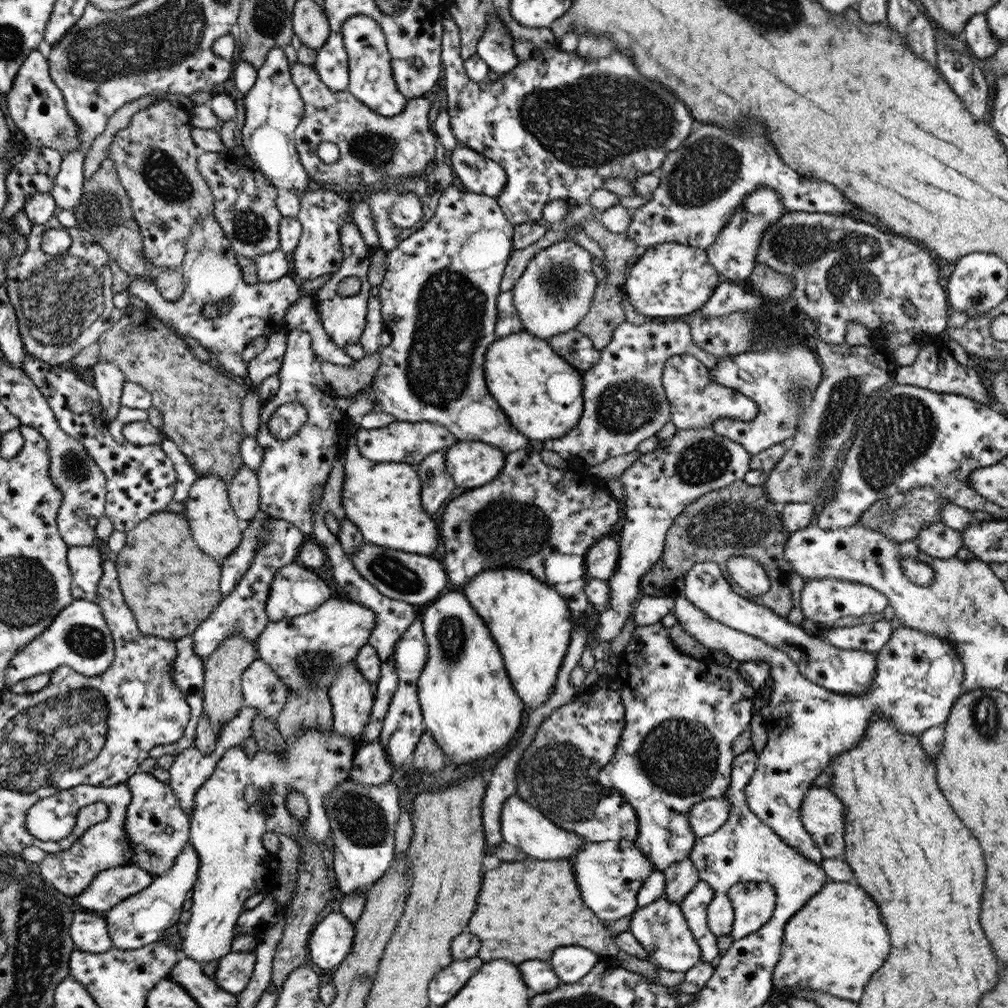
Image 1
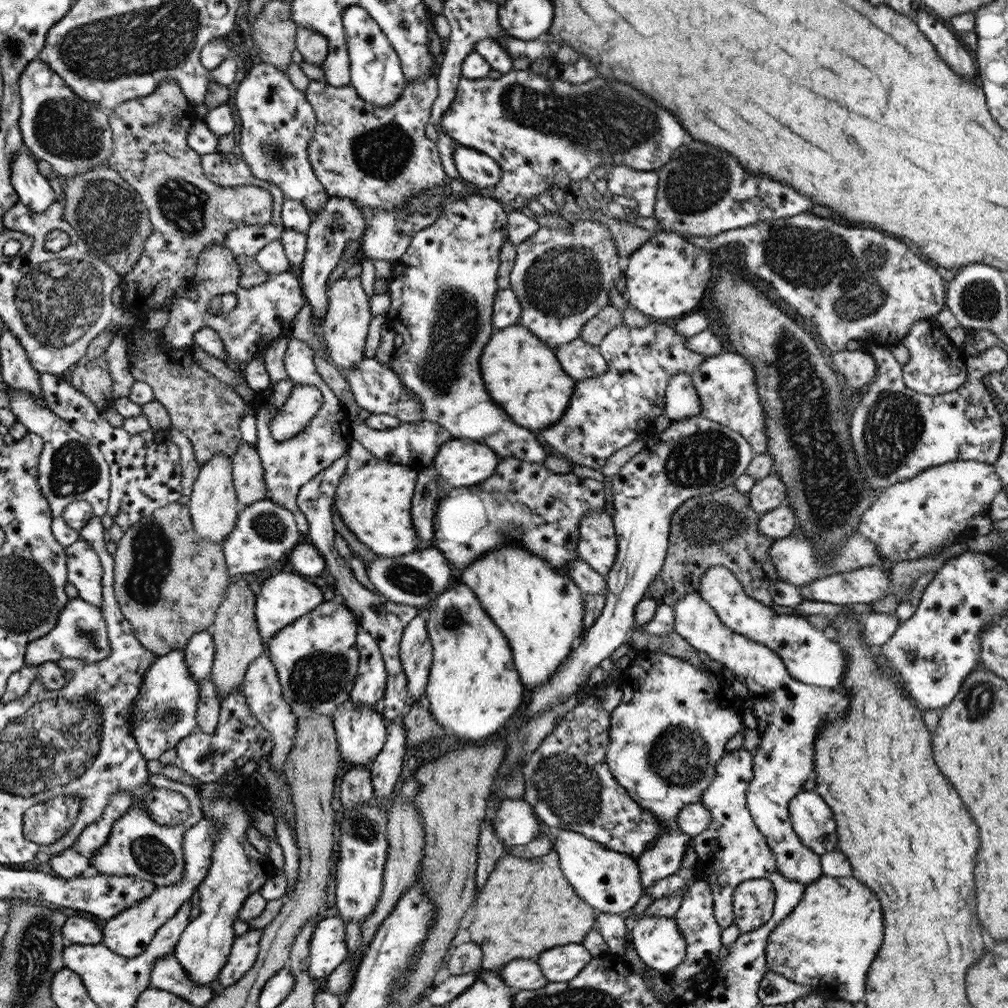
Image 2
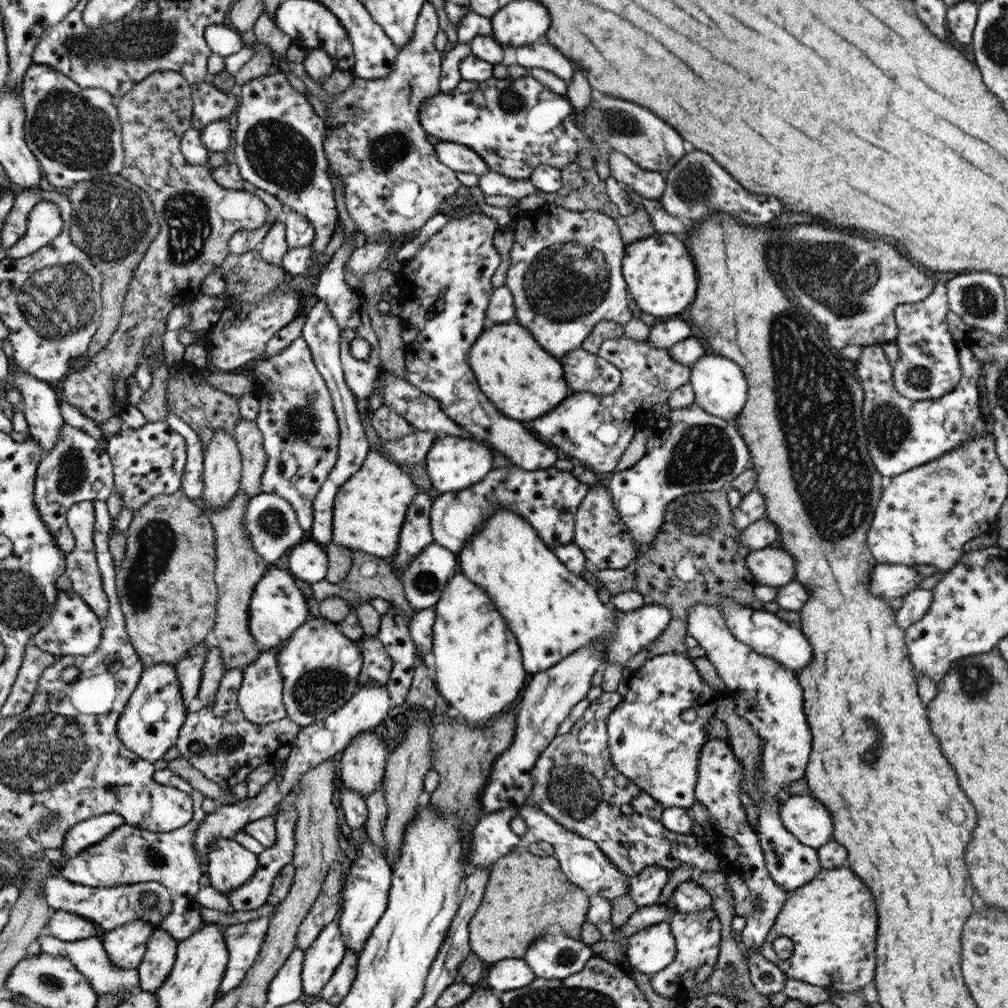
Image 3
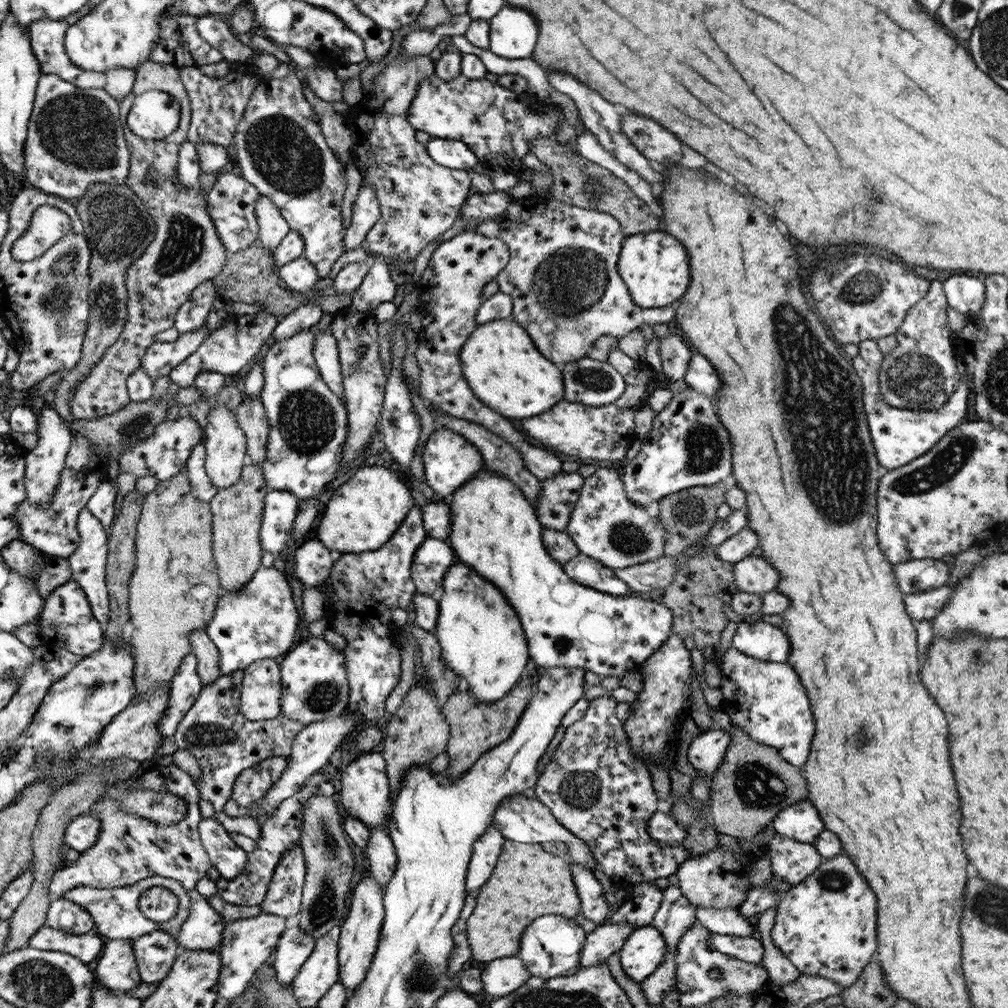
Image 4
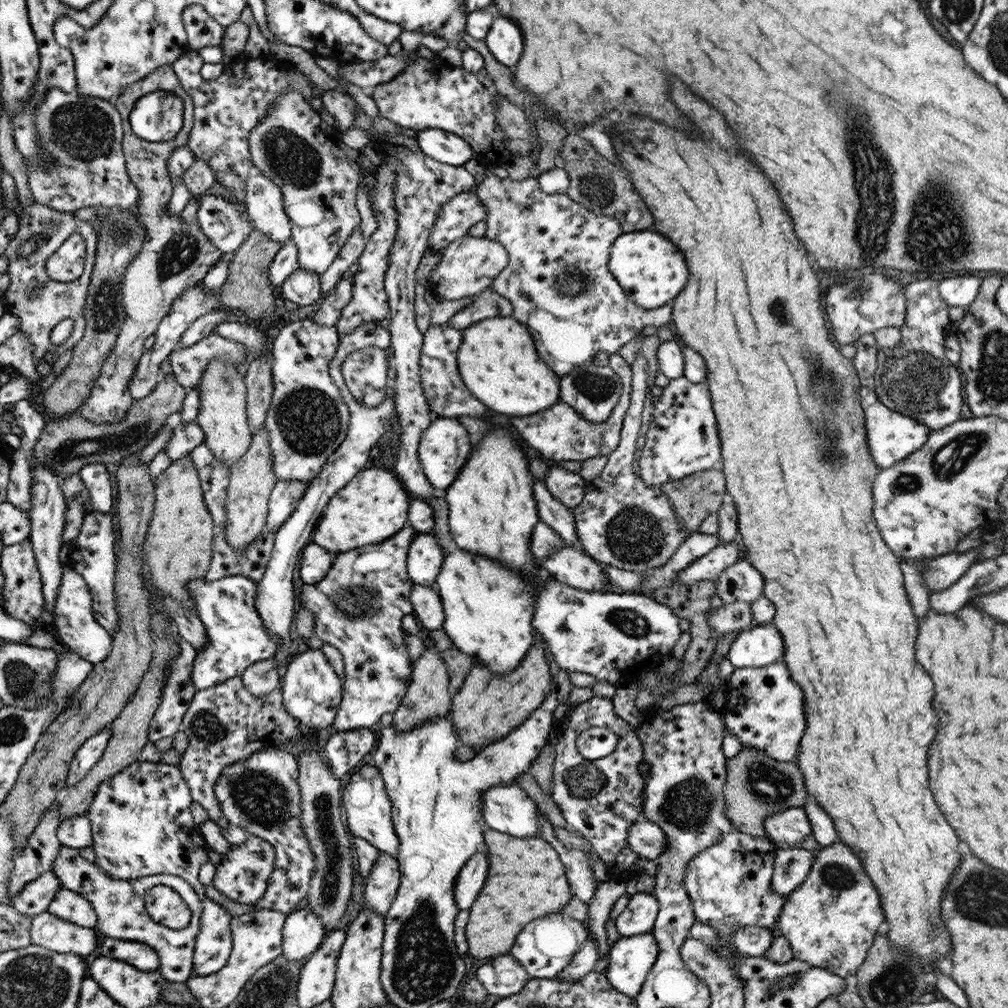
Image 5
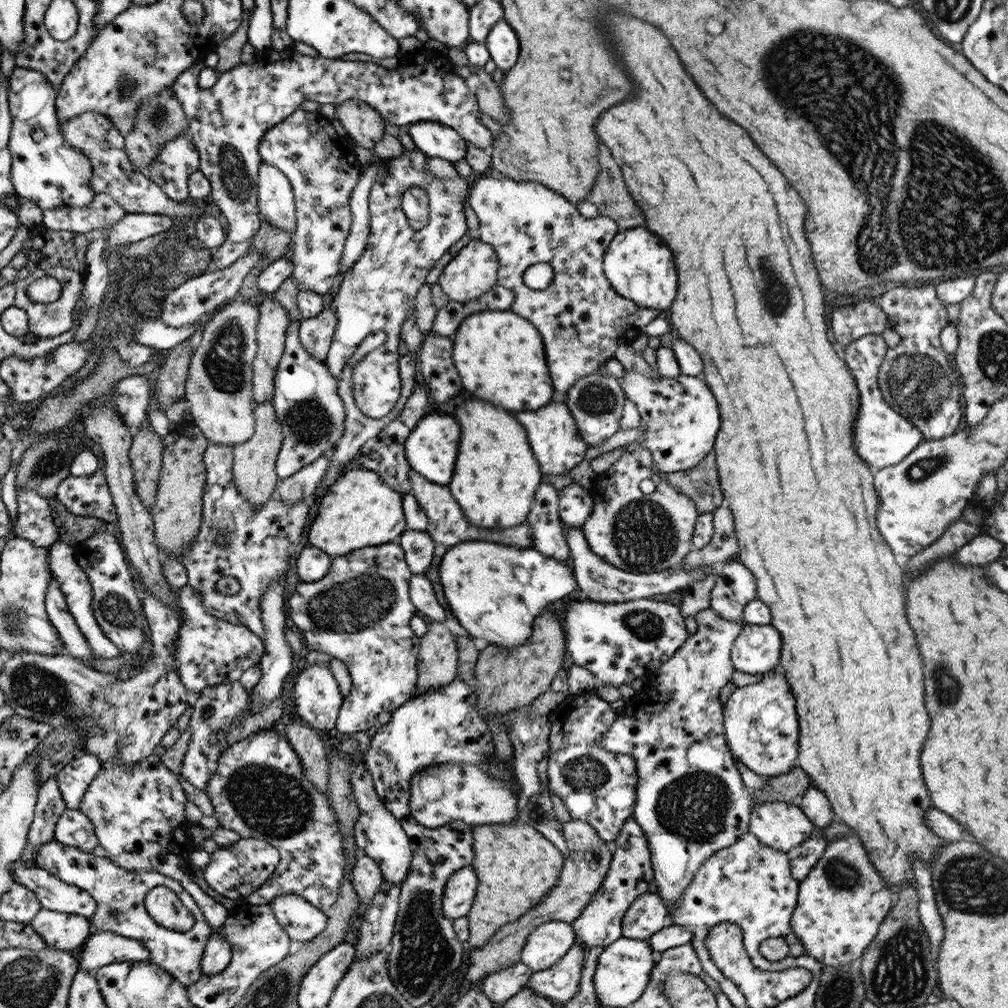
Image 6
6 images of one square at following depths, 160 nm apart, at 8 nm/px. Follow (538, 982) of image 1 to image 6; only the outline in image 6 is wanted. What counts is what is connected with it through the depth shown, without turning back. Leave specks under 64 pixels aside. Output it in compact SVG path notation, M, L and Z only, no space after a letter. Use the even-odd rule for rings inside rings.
M520 961L512 966L490 972L481 982L483 993L494 1003L506 1002L526 986L533 970Z

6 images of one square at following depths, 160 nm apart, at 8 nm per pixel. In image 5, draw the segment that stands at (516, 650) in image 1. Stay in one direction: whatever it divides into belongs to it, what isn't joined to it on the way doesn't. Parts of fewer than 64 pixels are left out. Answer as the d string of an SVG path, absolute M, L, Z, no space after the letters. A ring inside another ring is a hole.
M504 428L488 430L488 434L471 450L471 455L460 469L456 480L444 492L449 508L449 529L455 535L456 544L462 550L499 560L528 577L537 586L532 601L532 628L535 636L544 642L547 655L555 668L584 672L597 681L615 684L626 675L652 676L672 654L672 648L683 634L679 626L680 619L668 606L653 600L649 593L580 591L551 576L530 550L533 528L540 521L533 495L533 479L529 460L512 432Z

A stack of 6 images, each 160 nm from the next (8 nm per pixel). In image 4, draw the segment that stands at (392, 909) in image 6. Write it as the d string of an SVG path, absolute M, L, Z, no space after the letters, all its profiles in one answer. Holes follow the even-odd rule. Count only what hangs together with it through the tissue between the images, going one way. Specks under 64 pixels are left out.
M382 826L370 828L370 838L364 854L369 865L369 875L376 878L376 883L385 887L392 881L397 867L395 846L386 828Z

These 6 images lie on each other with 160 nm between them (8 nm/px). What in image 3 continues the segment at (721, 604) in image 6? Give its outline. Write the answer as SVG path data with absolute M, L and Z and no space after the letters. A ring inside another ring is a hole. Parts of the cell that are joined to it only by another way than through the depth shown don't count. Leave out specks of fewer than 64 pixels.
M779 546L747 554L747 567L760 586L782 586L795 580L795 558Z

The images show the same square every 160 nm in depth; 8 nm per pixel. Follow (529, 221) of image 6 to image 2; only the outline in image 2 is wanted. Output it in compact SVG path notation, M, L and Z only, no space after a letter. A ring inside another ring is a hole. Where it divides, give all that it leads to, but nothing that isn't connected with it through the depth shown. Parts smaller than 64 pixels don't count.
M582 219L571 224L569 233L540 227L529 239L519 244L515 265L509 276L510 288L522 307L518 324L524 325L554 350L581 336L584 324L610 303L608 291L614 288L621 275L611 232L600 221Z

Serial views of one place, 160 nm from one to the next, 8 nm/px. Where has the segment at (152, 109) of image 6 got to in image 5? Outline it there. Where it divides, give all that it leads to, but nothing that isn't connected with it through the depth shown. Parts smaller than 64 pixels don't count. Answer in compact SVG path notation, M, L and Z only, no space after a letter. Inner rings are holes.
M168 64L157 68L126 89L119 98L114 99L113 103L122 114L122 120L126 125L126 132L123 136L123 153L127 158L127 172L142 194L135 211L142 224L146 226L147 238L143 249L136 259L132 260L132 265L124 275L123 291L127 319L124 320L122 330L119 332L118 342L115 343L114 350L103 364L102 374L92 387L90 397L84 401L84 405L80 406L80 416L94 424L114 424L127 415L133 402L130 382L138 368L139 360L146 351L144 348L146 338L150 338L158 331L159 324L170 314L179 296L183 295L187 288L195 287L198 282L206 278L207 272L223 259L224 254L222 250L216 248L197 222L184 223L180 220L180 213L175 214L168 211L175 187L166 166L174 150L187 146L191 129L195 123L194 101L183 88L175 69ZM155 90L174 93L184 103L182 129L176 134L176 138L168 142L146 142L138 138L127 127L134 103L145 94L150 94Z

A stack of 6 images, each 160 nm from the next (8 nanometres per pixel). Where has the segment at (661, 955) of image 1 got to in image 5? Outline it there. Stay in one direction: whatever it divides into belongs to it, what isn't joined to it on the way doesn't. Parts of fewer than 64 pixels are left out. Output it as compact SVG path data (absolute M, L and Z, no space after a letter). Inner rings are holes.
M651 932L620 937L608 954L605 975L609 984L626 996L635 997L641 991L658 953Z

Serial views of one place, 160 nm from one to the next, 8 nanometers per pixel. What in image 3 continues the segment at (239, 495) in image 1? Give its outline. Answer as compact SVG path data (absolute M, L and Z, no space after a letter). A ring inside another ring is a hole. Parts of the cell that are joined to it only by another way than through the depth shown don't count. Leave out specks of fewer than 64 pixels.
M241 418L232 432L238 441L243 455L243 472L240 491L248 496L256 496L262 492L262 476L267 466L267 451L263 445L263 432L256 421Z

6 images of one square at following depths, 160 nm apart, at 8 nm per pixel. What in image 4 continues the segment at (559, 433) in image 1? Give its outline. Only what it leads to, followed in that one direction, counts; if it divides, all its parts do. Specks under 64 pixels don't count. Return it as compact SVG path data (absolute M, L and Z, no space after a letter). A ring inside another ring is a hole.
M513 318L478 325L459 352L462 372L472 392L506 418L530 418L564 399L563 374L534 346L530 335Z

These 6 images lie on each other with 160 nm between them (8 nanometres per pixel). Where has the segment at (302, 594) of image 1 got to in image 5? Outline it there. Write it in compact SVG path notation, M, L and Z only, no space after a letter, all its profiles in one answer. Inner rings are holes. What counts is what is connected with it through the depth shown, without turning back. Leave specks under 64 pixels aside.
M225 576L208 582L196 579L188 586L196 602L196 613L203 622L208 642L197 650L193 680L198 690L204 690L226 682L226 679L241 677L244 670L260 660L268 660L279 653L278 641L272 637L267 622L259 612L258 581L248 576Z

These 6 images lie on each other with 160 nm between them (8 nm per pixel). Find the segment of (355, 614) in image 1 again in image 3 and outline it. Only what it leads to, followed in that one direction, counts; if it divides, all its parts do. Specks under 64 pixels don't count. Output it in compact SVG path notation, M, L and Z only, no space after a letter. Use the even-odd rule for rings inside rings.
M321 616L310 619L276 651L287 717L301 728L326 719L346 704L355 694L363 669L363 652L359 643L344 636L338 623Z

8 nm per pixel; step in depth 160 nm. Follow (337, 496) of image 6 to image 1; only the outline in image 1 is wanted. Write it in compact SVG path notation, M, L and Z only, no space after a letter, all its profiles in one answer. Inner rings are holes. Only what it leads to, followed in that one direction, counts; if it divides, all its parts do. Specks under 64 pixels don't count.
M353 443L345 450L344 468L346 517L358 526L366 542L422 556L430 556L438 548L438 524L420 506L422 484L415 466L368 460Z

